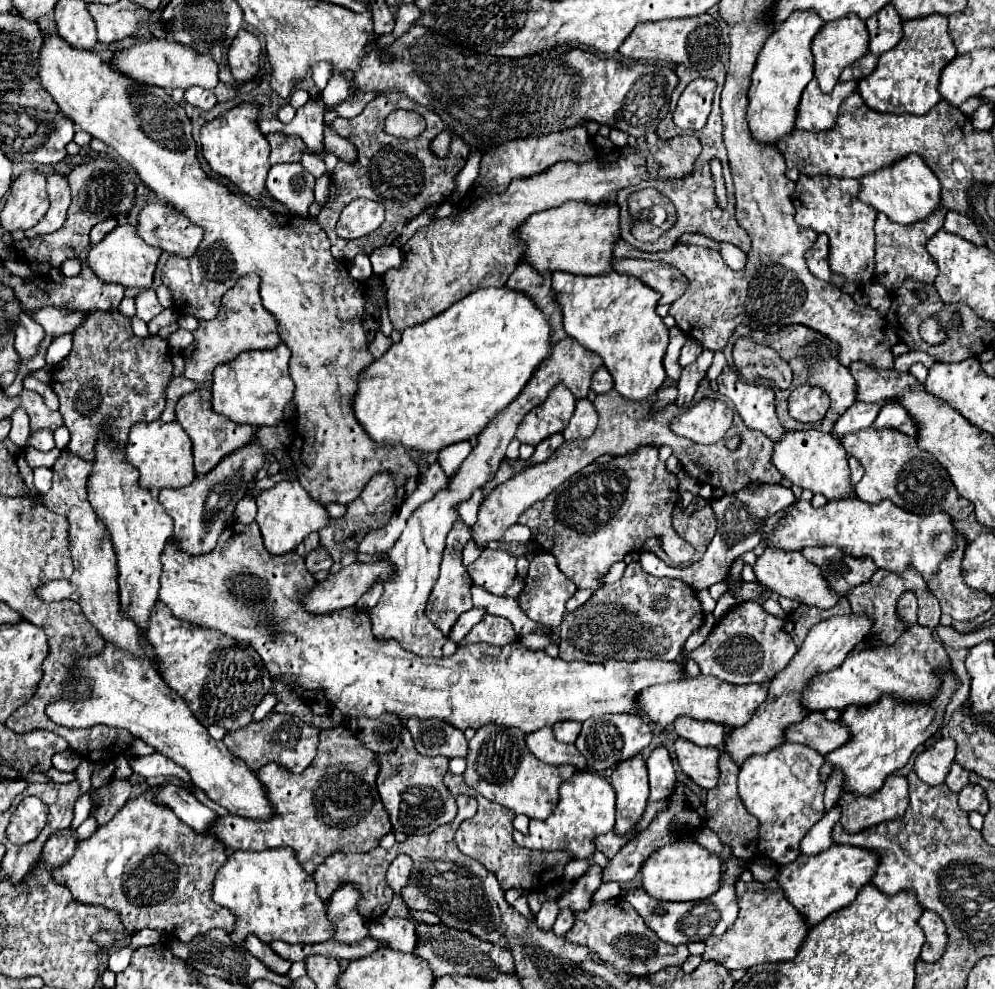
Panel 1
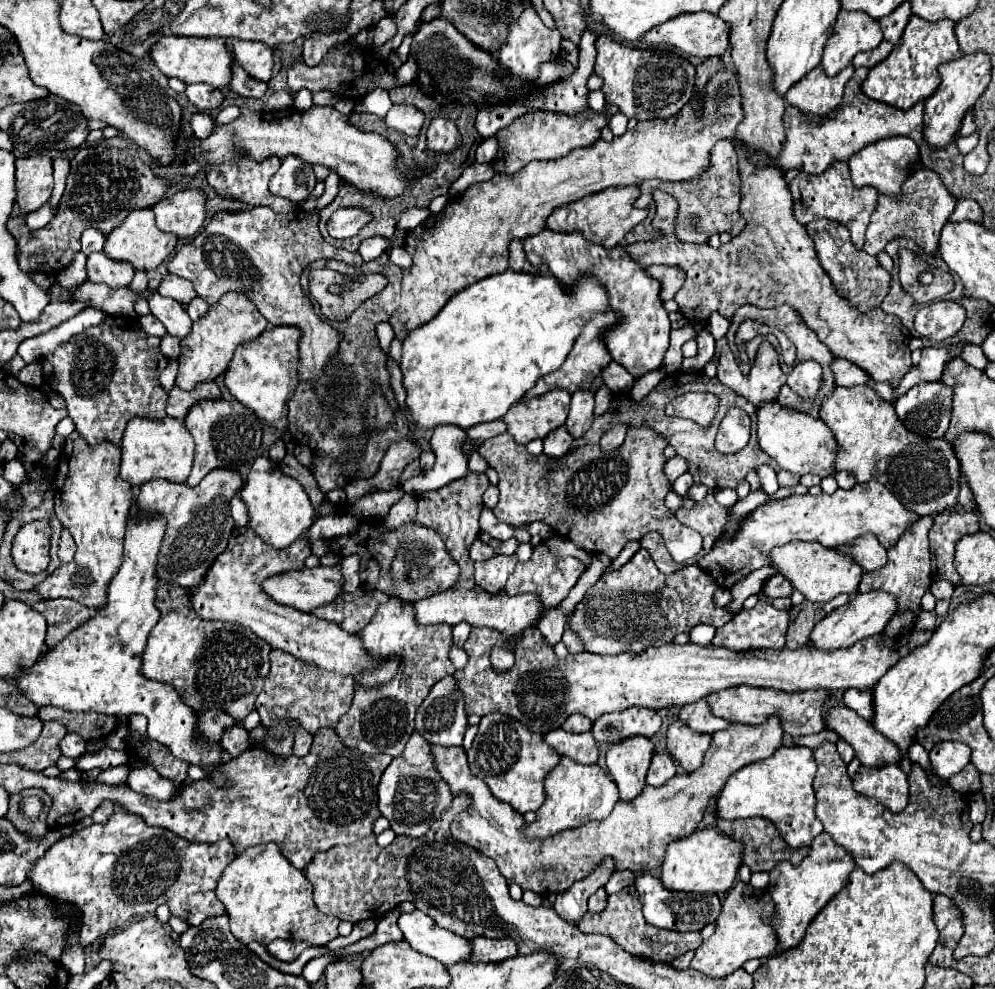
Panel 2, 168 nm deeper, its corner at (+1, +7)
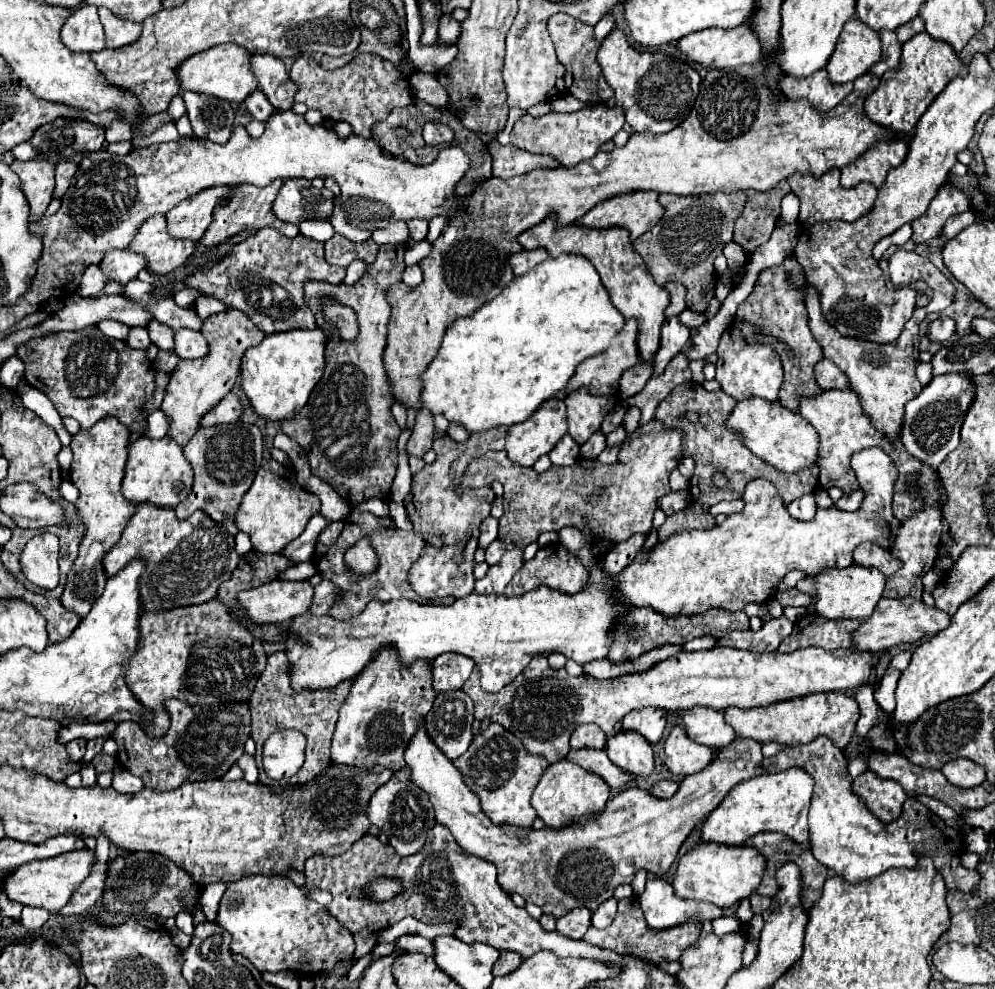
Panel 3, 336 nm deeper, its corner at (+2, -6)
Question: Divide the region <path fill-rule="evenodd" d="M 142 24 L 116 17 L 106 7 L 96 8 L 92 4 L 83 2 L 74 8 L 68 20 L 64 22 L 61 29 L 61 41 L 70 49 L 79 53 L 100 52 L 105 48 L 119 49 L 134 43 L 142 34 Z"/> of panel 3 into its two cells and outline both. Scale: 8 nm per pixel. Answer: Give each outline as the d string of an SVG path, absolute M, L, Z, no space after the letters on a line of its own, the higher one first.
M83 2L74 8L62 26L61 41L70 51L79 53L105 49L105 34L96 6Z
M106 7L97 8L103 25L106 48L119 49L134 43L142 34L142 24L116 17Z

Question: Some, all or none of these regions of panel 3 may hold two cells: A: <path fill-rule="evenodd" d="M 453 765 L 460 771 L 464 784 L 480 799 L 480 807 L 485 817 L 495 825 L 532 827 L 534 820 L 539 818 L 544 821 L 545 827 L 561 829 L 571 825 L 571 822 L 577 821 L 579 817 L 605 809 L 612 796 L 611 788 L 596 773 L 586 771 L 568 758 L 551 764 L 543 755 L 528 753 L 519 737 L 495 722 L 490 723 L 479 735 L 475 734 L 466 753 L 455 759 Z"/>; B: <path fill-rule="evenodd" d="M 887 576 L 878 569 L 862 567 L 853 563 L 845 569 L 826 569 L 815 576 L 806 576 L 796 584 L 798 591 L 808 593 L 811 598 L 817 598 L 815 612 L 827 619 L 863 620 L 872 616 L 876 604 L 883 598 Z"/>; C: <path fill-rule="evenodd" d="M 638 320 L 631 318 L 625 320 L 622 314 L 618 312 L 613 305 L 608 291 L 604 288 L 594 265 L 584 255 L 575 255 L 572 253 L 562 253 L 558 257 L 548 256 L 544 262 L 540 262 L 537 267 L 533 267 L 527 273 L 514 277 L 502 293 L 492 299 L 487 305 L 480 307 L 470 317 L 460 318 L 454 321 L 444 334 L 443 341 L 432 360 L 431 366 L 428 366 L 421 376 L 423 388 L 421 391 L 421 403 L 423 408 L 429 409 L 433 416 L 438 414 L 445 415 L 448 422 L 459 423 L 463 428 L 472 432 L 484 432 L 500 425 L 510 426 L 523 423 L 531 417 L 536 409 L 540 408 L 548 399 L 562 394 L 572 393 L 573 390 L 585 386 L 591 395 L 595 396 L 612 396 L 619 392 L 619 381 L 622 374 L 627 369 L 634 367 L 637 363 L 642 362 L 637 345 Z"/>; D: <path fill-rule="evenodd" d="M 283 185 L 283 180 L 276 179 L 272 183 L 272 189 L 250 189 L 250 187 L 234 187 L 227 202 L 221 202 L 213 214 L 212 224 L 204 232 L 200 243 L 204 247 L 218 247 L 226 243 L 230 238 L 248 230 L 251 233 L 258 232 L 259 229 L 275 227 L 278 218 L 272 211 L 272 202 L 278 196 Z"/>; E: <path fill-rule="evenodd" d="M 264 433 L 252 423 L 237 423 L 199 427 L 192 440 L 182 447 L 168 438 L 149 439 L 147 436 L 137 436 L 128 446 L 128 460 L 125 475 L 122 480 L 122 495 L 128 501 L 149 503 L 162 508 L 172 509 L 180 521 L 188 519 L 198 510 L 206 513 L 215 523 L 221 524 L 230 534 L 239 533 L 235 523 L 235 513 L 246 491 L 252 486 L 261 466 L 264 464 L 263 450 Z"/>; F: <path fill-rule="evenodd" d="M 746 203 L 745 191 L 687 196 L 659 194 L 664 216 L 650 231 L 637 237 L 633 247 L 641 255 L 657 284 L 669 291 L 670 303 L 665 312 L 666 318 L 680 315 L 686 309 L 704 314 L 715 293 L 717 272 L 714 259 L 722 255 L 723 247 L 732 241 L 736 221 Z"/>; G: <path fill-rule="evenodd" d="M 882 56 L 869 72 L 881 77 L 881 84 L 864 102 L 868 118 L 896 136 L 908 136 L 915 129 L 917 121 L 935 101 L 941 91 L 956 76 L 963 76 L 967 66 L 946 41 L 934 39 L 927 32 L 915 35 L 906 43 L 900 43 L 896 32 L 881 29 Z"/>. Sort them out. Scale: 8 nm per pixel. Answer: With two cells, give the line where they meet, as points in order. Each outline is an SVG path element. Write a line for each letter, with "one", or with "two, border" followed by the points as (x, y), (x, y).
A: two, border (550, 763), (539, 777), (530, 797), (531, 807), (537, 817)
B: one
C: two, border (626, 320), (621, 330), (605, 350), (588, 357), (575, 369), (567, 382), (564, 393)
D: one
E: two, border (183, 447), (183, 456), (188, 461), (193, 472), (192, 485), (189, 493), (173, 510)
F: two, border (662, 285), (668, 281), (679, 281), (686, 289), (684, 299), (687, 308)
G: two, border (903, 44), (901, 46), (899, 63), (888, 70), (881, 78)

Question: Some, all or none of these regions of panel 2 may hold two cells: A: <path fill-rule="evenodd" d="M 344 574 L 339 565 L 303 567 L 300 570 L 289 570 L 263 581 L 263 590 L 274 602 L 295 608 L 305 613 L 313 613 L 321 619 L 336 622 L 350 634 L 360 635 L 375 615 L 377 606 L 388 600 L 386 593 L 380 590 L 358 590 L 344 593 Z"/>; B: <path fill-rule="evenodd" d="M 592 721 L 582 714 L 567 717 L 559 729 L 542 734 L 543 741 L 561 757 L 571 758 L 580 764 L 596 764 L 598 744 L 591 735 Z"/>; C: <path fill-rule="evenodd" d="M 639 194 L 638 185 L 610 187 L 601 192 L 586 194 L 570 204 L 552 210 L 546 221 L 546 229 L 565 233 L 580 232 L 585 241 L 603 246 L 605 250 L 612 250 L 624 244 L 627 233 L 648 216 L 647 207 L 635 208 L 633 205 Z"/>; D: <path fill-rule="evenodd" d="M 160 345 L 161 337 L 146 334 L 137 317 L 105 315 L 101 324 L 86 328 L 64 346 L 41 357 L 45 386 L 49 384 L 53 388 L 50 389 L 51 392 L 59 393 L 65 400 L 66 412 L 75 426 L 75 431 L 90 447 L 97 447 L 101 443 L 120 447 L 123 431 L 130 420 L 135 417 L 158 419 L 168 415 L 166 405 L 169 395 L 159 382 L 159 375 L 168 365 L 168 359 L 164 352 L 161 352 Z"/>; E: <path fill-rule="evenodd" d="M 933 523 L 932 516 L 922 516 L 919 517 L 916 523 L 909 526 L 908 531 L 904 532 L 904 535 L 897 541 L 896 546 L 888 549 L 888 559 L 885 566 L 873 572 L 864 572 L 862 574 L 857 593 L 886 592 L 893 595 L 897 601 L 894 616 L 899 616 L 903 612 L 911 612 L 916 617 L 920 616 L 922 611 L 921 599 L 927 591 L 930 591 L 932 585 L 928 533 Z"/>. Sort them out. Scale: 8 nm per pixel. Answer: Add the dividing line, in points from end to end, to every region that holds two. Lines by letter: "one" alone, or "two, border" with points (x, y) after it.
A: two, border (344, 594), (339, 595), (330, 603), (317, 607), (313, 612)
B: two, border (561, 728), (570, 732), (589, 731)
C: one
D: one
E: one

